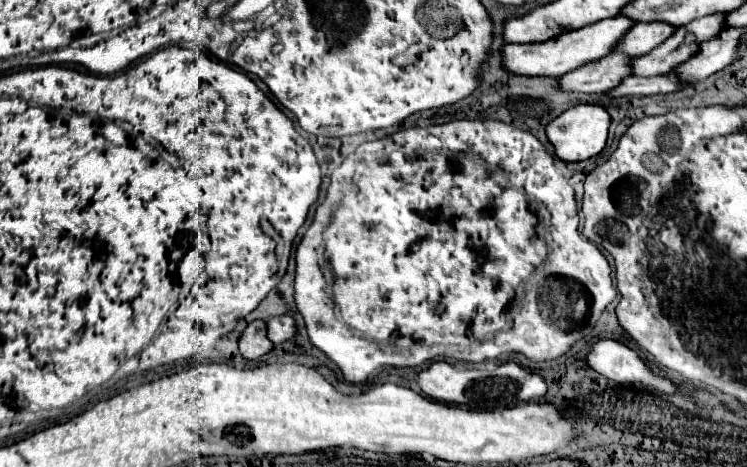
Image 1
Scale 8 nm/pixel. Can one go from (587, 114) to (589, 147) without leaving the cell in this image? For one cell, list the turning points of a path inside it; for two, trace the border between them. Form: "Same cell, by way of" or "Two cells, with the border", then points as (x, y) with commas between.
Same cell, by way of (589, 131)

